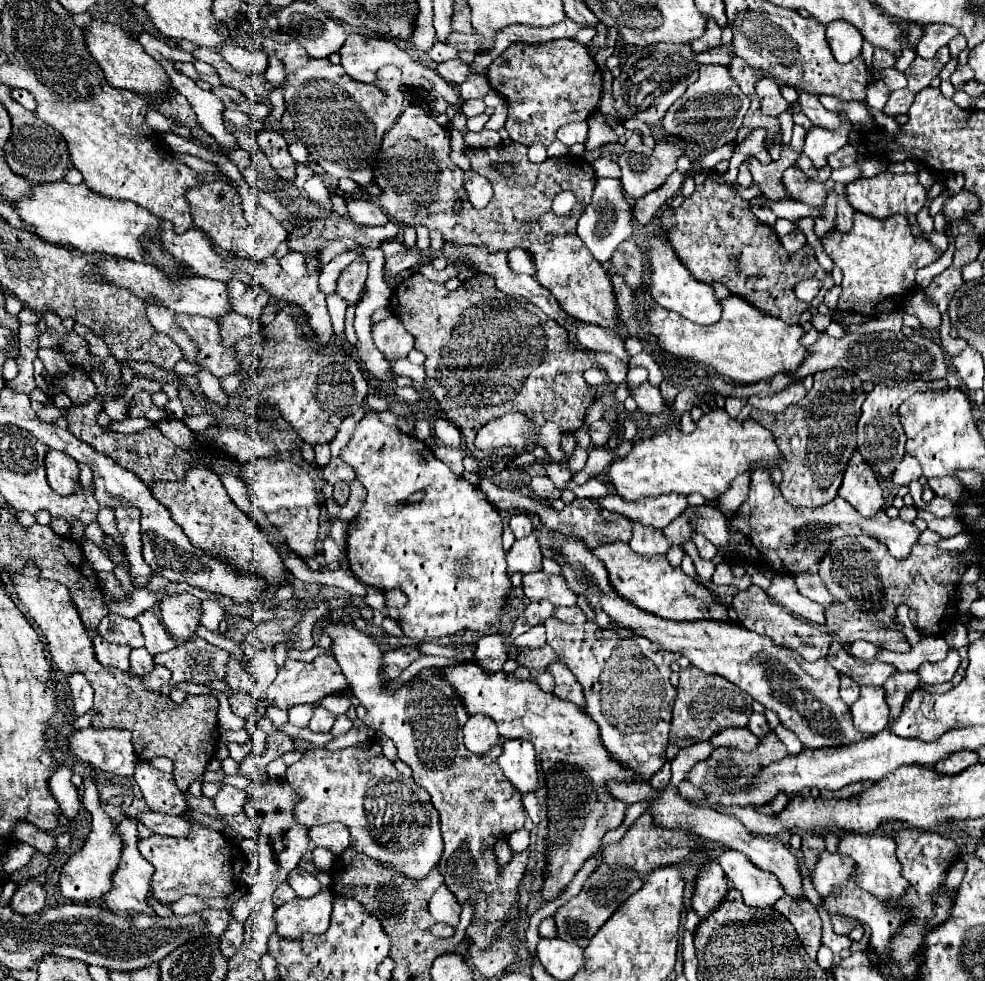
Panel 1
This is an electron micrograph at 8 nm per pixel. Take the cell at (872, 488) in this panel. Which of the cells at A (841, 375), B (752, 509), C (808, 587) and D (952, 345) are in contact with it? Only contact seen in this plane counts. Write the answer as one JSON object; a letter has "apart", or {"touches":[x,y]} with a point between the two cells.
{"A":{"touches":[844,472]},"B":{"touches":[857,509]},"C":"apart","D":"apart"}

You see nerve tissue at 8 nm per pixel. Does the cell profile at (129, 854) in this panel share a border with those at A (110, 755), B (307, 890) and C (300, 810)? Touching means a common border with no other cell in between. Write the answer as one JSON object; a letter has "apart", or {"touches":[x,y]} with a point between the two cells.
{"A":"apart","B":"apart","C":"apart"}

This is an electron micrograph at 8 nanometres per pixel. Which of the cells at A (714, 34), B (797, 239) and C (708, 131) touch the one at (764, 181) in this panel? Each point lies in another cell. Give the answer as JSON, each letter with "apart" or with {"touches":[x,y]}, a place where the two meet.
{"A":"apart","B":"apart","C":"apart"}

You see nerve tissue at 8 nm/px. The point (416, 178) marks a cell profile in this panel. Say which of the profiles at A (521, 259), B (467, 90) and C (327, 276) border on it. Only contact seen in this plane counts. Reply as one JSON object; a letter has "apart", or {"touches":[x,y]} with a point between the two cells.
{"A":{"touches":[529,252]},"B":"apart","C":"apart"}

